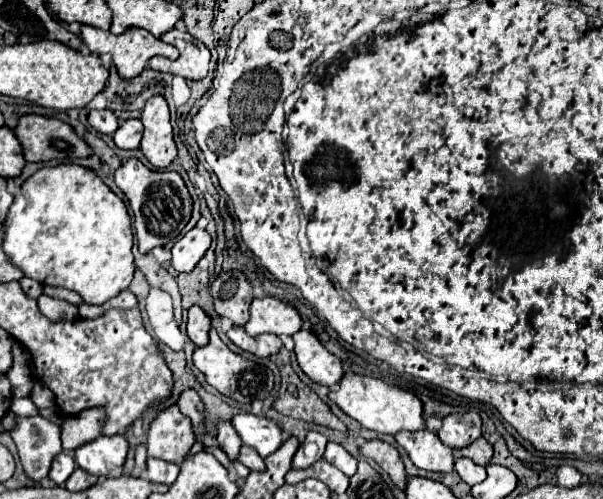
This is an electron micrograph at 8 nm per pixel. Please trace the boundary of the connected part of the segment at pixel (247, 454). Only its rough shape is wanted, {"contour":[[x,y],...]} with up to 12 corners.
{"contour":[[242,446],[238,462],[250,470],[264,470],[260,454]]}

